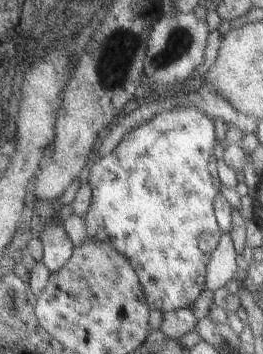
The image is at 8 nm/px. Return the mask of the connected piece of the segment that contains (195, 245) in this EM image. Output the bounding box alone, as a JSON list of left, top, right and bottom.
[83,104,221,312]

